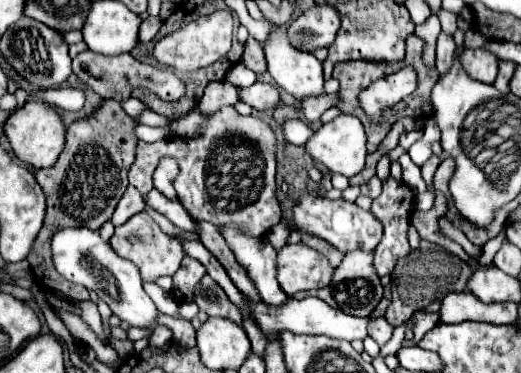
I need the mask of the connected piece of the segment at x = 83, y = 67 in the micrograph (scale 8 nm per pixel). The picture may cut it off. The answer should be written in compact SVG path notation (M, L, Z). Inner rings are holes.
M82 51L72 59L72 71L88 85L92 87L102 99L116 99L124 101L130 97L134 87L142 87L158 95L162 101L178 101L184 97L186 87L182 79L168 67L168 65L148 65L138 59L134 59L130 53L120 55L100 55L94 51Z

